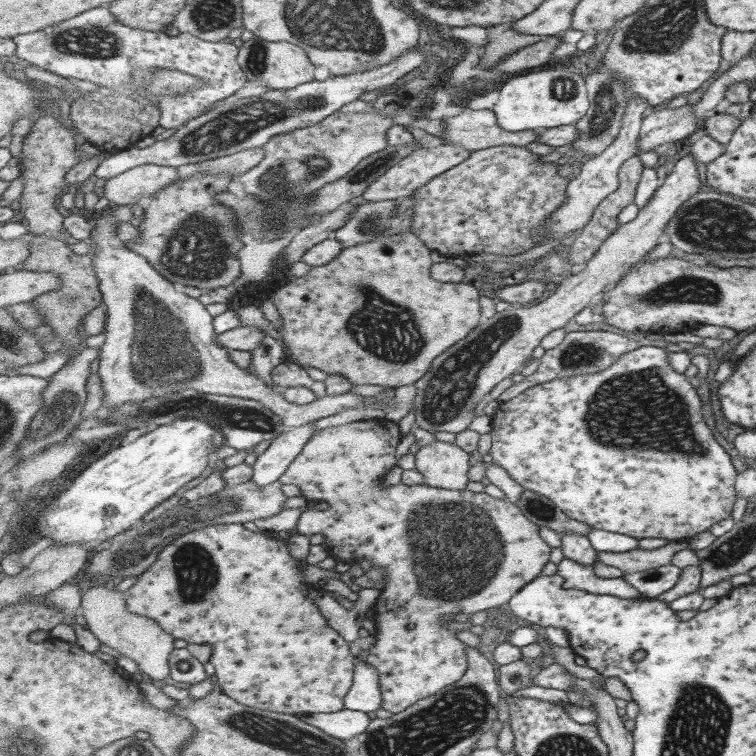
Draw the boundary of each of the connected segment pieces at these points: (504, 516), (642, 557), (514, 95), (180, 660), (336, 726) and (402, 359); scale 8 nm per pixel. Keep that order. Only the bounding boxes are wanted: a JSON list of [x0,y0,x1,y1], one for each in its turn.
[[280,420,553,714],[597,540,688,574],[495,65,592,132],[169,648,212,684],[296,708,372,741],[272,232,482,387]]

